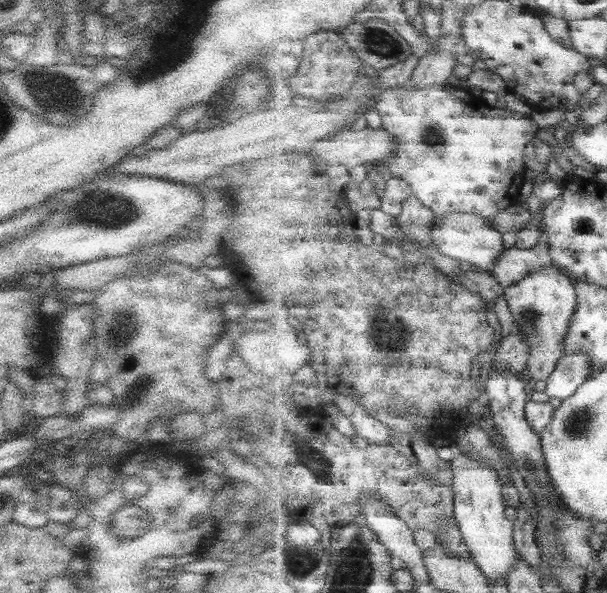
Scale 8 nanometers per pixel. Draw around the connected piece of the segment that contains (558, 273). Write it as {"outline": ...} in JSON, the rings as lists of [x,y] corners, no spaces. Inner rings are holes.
{"outline":[[[551,265],[527,275],[504,291],[503,296],[514,321],[512,330],[519,330],[529,342],[529,359],[524,375],[530,384],[537,381],[547,383],[564,356],[565,339],[578,306],[574,282],[568,273]]]}

